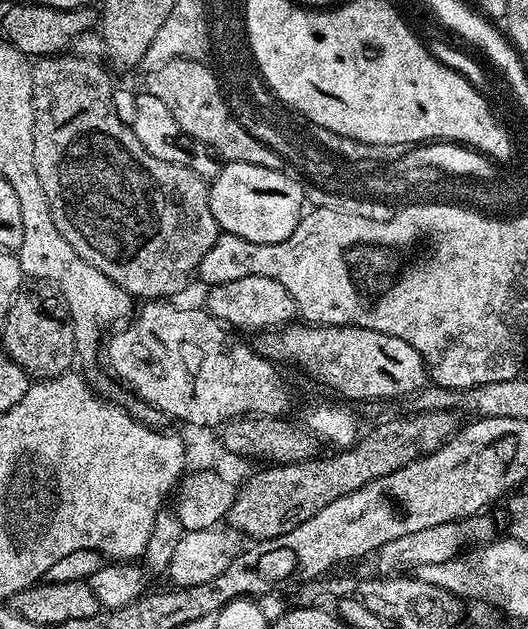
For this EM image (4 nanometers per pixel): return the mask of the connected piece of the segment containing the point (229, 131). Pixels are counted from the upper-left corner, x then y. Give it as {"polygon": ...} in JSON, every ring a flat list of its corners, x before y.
{"polygon":[[171,60,143,78,143,87,170,109,174,122,178,122,178,126,182,126,190,138,211,148,221,161,250,162,254,166,267,168,281,167,282,158,276,151,254,138,241,126,238,118,219,112,217,105,223,100,222,87,217,73,209,65,194,60]]}

